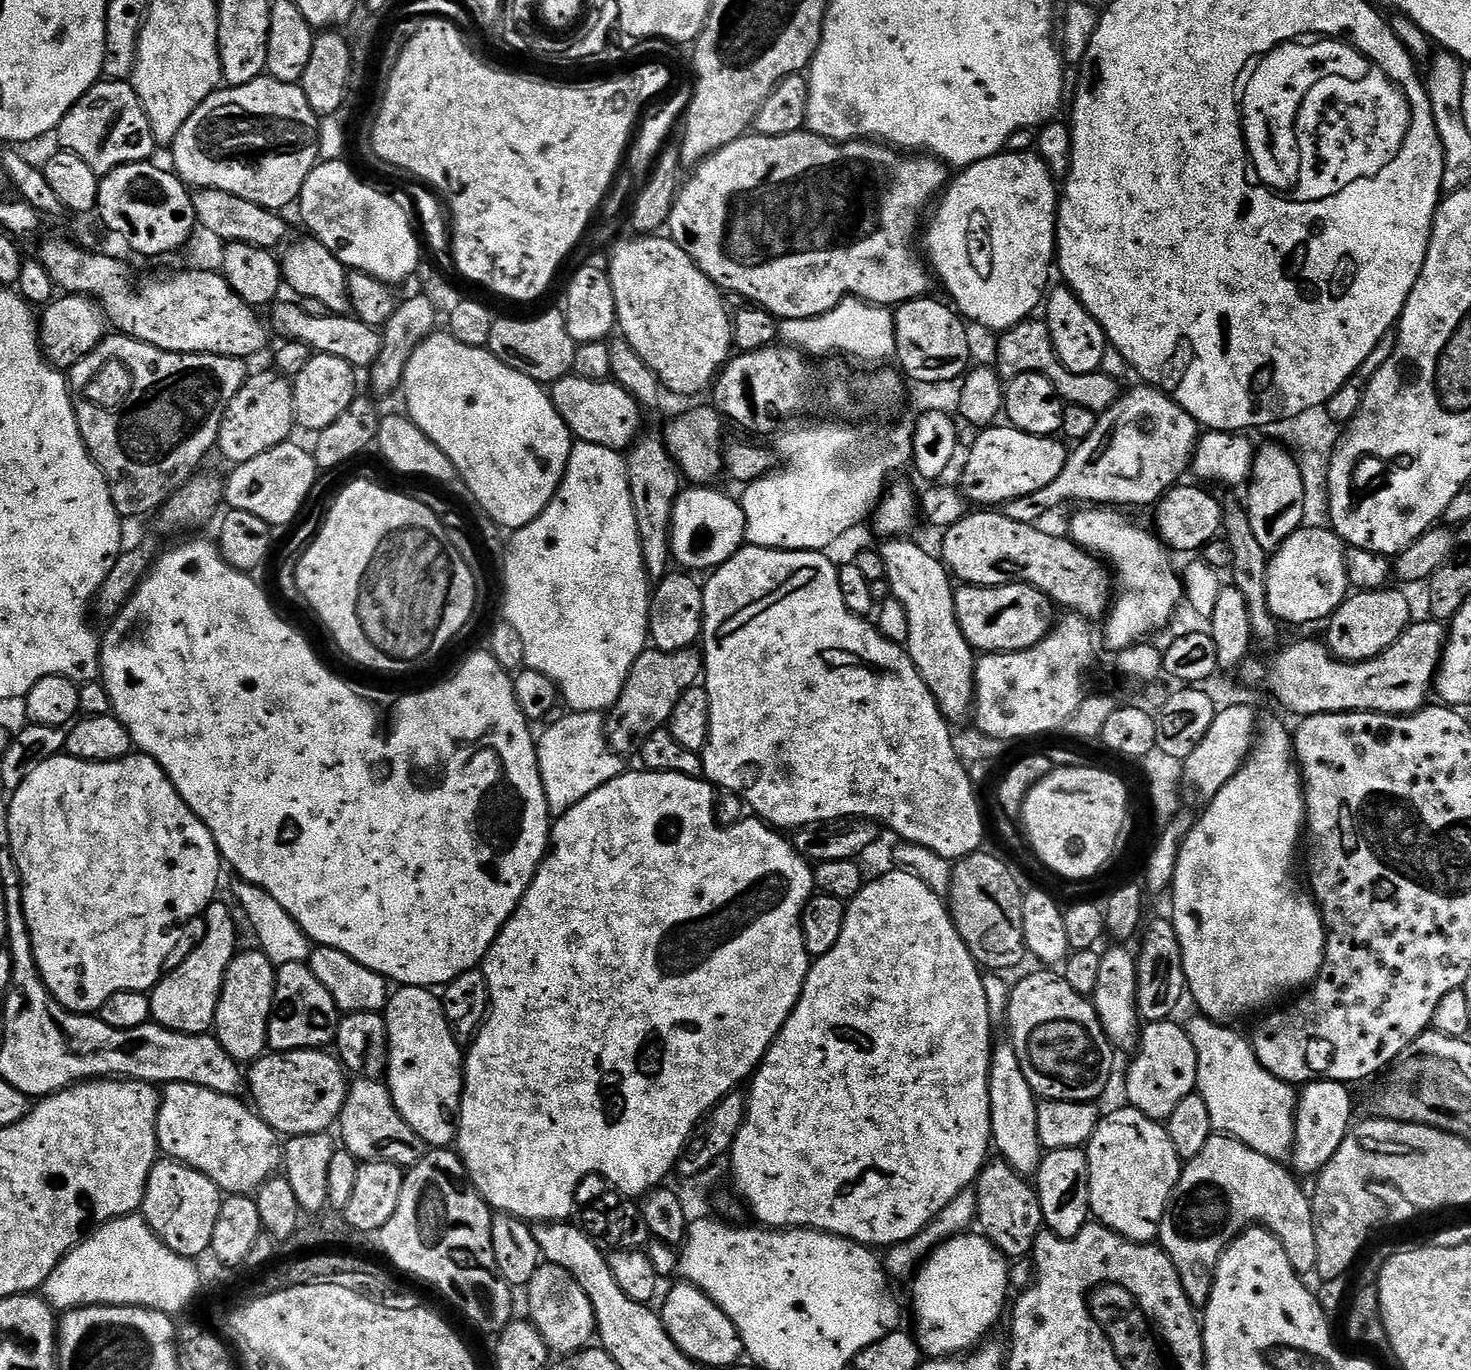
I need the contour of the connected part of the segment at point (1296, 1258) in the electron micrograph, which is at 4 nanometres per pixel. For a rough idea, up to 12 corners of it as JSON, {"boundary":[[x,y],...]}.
{"boundary":[[1213,1134],[1158,1244],[1192,1305],[1249,1226],[1315,1273],[1312,1202],[1281,1161]]}

